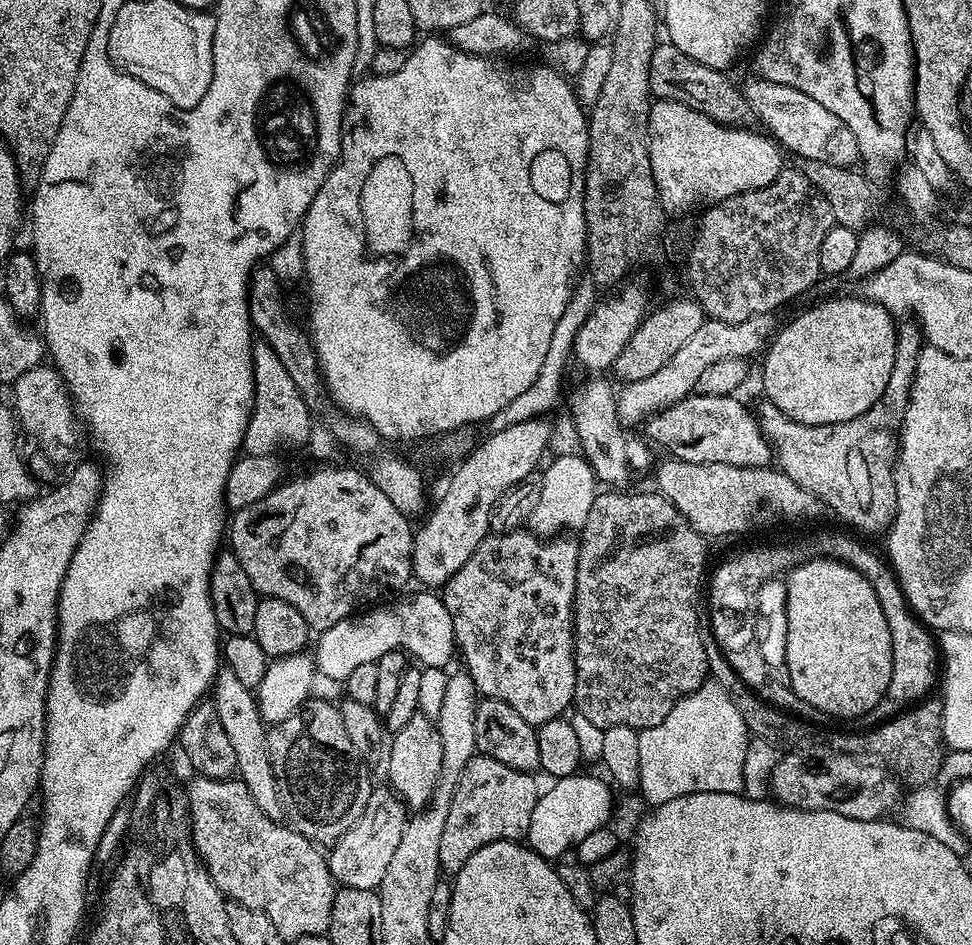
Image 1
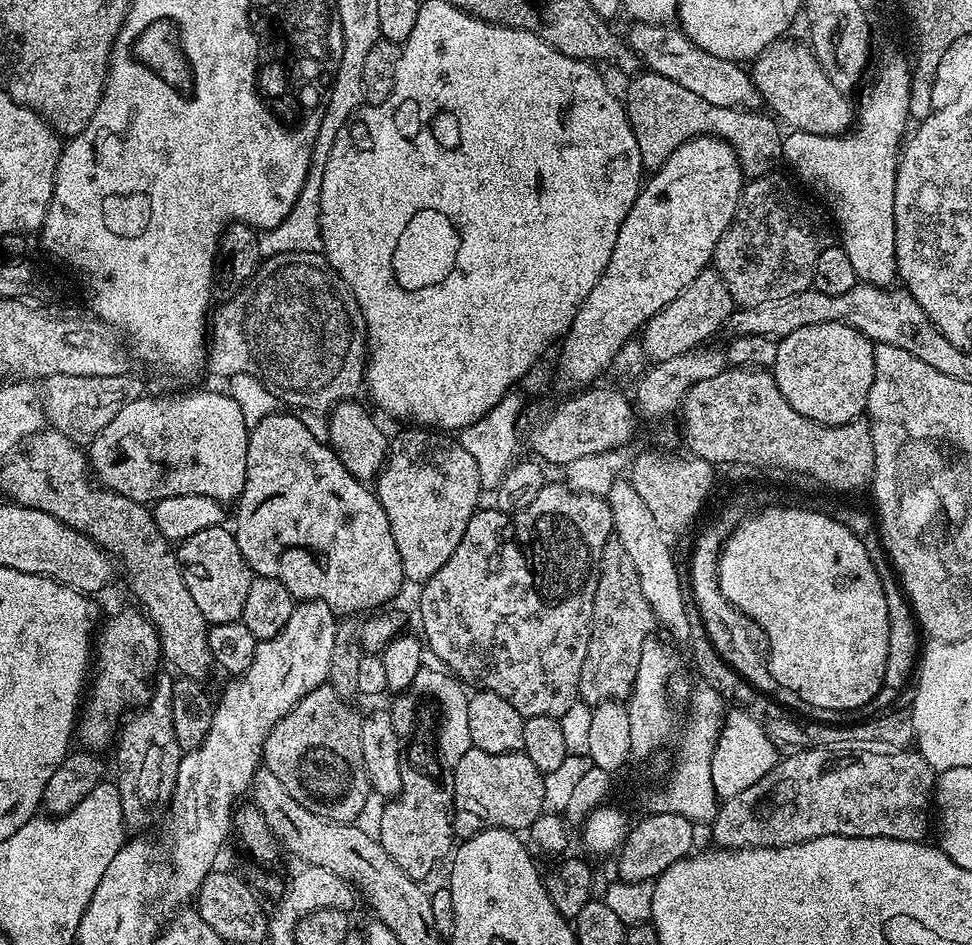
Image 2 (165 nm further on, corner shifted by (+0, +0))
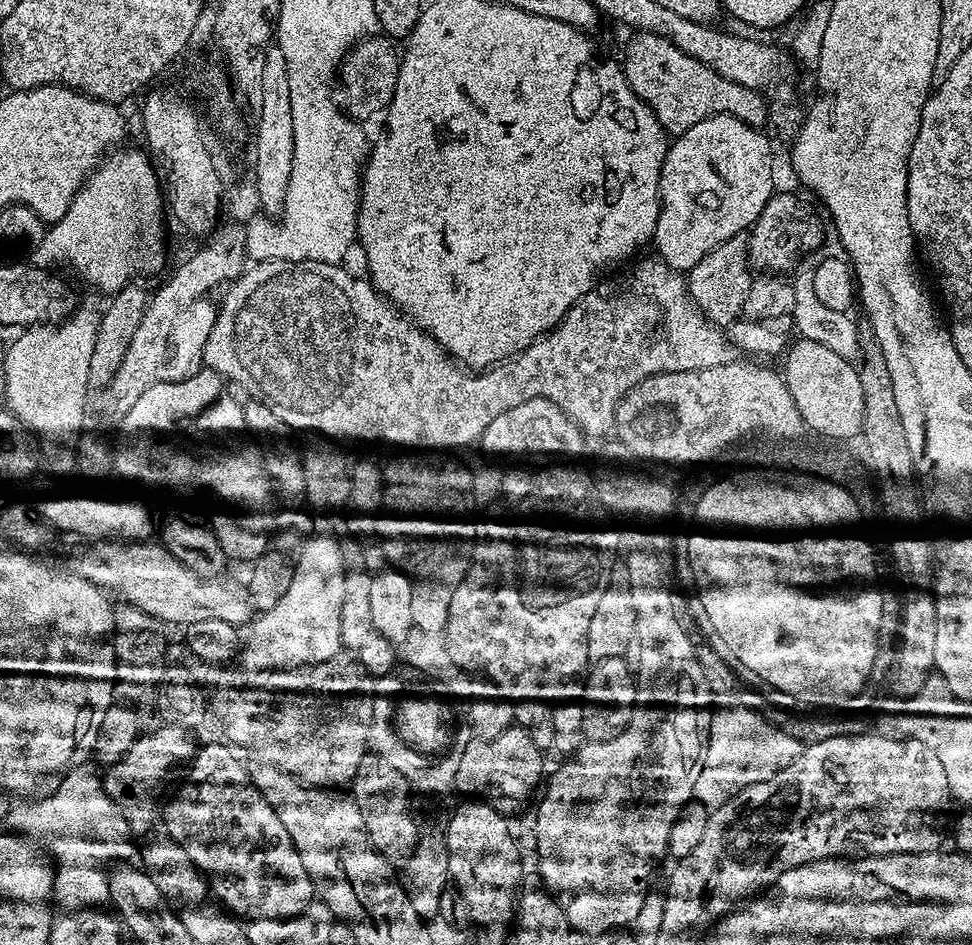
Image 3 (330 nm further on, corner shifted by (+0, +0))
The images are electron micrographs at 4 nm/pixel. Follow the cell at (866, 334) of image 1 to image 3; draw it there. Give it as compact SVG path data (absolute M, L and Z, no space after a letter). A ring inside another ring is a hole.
M803 338L797 341L783 357L782 375L790 390L790 398L794 398L794 406L798 406L798 414L802 414L805 429L812 431L813 428L828 442L852 440L855 436L857 439L862 433L862 414L866 410L857 365L818 342Z

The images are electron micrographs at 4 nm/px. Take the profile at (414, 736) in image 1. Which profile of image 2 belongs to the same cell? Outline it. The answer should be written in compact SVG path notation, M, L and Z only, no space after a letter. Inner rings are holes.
M405 767L401 771L400 777L402 778L400 793L385 803L388 805L385 806L384 813L380 816L378 839L386 850L386 854L390 854L390 858L394 858L394 862L398 862L398 866L402 866L402 870L406 870L406 874L410 874L410 878L423 881L424 876L430 875L443 860L445 863L453 851L452 798L449 789L445 785L444 789L439 784L441 781L437 777L423 776L421 772L410 767Z

